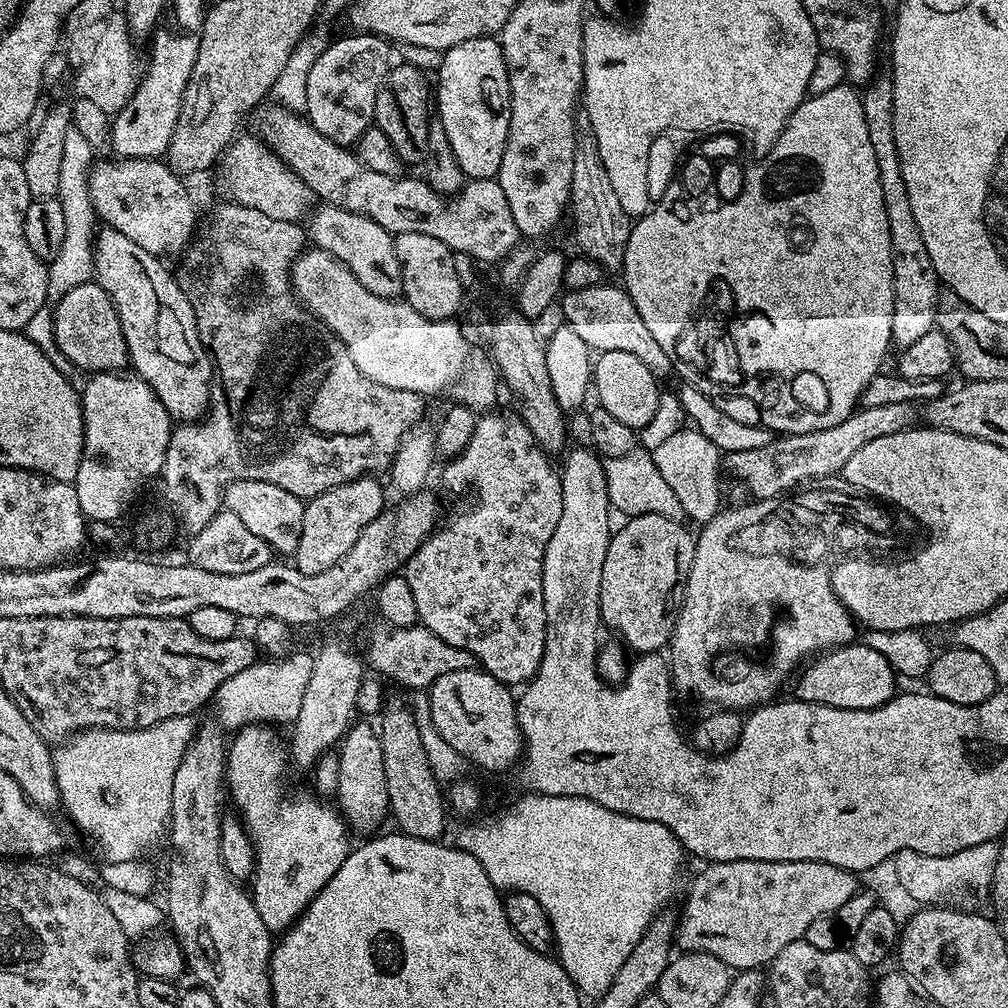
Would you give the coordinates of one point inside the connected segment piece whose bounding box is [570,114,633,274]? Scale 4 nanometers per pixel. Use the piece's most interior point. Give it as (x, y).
(602, 228)

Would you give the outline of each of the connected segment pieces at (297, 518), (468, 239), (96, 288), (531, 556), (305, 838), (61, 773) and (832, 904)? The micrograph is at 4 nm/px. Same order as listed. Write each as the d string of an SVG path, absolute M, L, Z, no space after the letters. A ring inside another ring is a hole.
M239 480L224 488L222 504L227 511L238 514L238 522L242 522L242 526L246 526L250 534L256 534L258 538L265 540L272 547L273 553L295 553L298 538L302 538L305 501L282 490L282 486L273 486L270 482Z
M279 106L268 107L261 107L254 116L257 126L260 127L259 139L279 156L280 161L290 171L298 174L302 182L306 182L306 186L317 201L342 210L350 210L354 214L369 216L371 220L378 222L378 226L382 226L382 230L393 234L430 234L430 238L438 238L438 242L451 248L453 253L464 252L481 265L482 263L495 265L503 261L510 253L516 251L521 243L520 231L514 222L514 214L510 214L510 206L506 202L506 194L502 194L499 179L468 180L451 199L439 196L423 178L416 177L415 180L407 174L391 176L378 174L378 170L370 170L370 166L366 166L358 159L355 151L330 142L326 134L318 134L318 130L314 130L312 123L303 115L289 112L288 109Z
M79 284L65 296L59 297L54 304L52 321L62 354L66 354L66 358L70 358L81 373L120 372L123 364L129 363L126 338L118 322L116 307L100 284Z
M489 411L477 419L476 429L470 442L466 442L462 451L457 456L451 457L445 463L448 465L440 472L440 480L448 488L476 488L477 504L472 504L465 512L458 513L449 524L441 523L438 530L425 538L418 546L416 553L403 565L402 575L409 583L411 593L414 594L419 623L423 627L430 629L438 638L442 638L442 642L456 646L458 650L469 652L473 661L494 678L498 678L509 686L520 686L531 680L542 662L542 650L546 638L546 610L542 602L542 562L546 554L546 546L554 534L554 529L558 527L558 518L562 514L562 486L559 471L555 467L552 469L552 464L548 461L551 460L549 453L540 449L534 434L530 434L528 427L520 421L519 415L507 416L500 411Z
M249 724L248 727L239 729L235 733L236 736L231 737L230 743L226 748L226 792L232 795L232 800L236 803L239 819L242 821L247 833L248 839L252 842L252 851L256 854L256 868L252 871L252 879L250 881L250 895L254 906L258 910L258 914L262 918L262 922L266 922L269 932L273 934L283 934L300 919L300 915L304 913L304 909L308 907L309 902L317 896L322 890L322 886L326 886L326 882L330 882L330 878L334 878L334 874L338 874L338 866L342 866L342 862L346 862L350 851L350 843L348 844L349 825L346 823L343 815L335 807L332 808L331 803L325 802L321 797L308 792L284 792L284 760L286 764L286 744L276 737L277 729L272 726L263 724Z
M179 716L178 718L166 718L154 726L145 728L85 728L78 732L73 732L67 740L63 741L52 753L52 766L56 775L56 785L60 791L60 804L68 811L73 822L100 847L100 852L105 861L110 863L130 862L131 860L141 859L147 848L152 848L156 843L161 843L168 827L168 818L172 815L170 806L170 794L174 790L174 774L178 770L178 762L182 762L182 754L190 746L193 736L198 727L197 721L192 716Z
M735 860L734 862L718 862L717 864L708 862L701 868L704 869L693 878L692 885L688 888L688 897L684 900L684 909L678 912L675 943L685 952L714 954L714 958L722 958L722 962L726 962L729 969L732 970L760 970L770 965L778 952L785 949L788 943L804 939L806 930L810 927L810 922L815 922L820 916L832 916L845 902L850 902L850 898L858 890L858 884L856 884L856 880L858 880L857 873L850 870L842 870L838 866L830 866L830 862L810 862L809 860L799 860L798 862Z

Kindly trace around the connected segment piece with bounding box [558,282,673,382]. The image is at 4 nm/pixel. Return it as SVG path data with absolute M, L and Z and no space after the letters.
M601 282L577 292L565 291L558 304L558 308L564 311L563 323L569 324L578 333L578 338L588 344L589 349L597 353L626 350L626 354L634 354L634 358L639 358L646 365L646 370L656 376L657 381L664 382L667 376L673 375L672 363L670 358L666 358L666 350L658 346L646 322L642 322L642 314L638 314L634 302L623 287L616 285L615 288L608 283Z

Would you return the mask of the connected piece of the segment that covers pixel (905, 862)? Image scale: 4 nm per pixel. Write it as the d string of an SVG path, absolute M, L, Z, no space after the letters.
M995 840L982 842L978 846L970 846L966 850L958 850L953 856L927 856L918 854L914 850L902 850L891 857L892 872L896 875L896 880L900 883L900 888L912 900L917 900L917 905L932 906L937 902L948 902L951 896L956 896L959 892L984 892L987 893L992 887L992 875L998 862L1000 853L999 843Z

